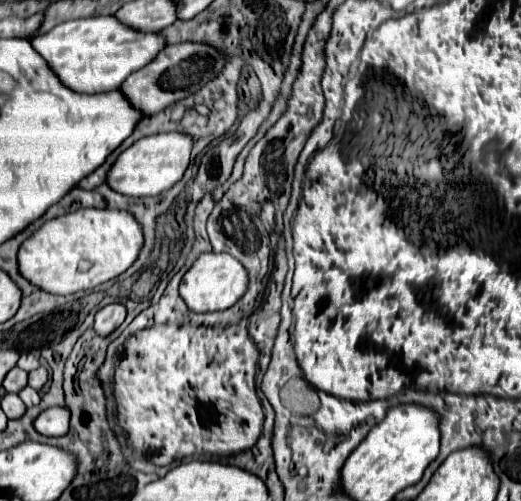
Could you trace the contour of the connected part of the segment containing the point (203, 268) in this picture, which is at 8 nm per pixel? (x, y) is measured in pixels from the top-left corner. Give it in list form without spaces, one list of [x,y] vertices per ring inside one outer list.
[[[205,252],[201,254],[193,266],[185,272],[179,294],[193,312],[213,312],[213,310],[227,310],[231,308],[247,290],[247,272],[237,262],[231,254],[215,254],[215,252]]]

